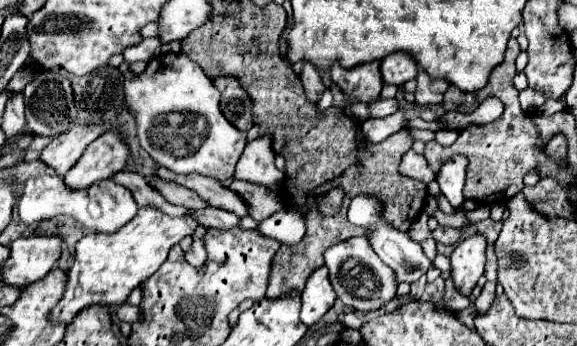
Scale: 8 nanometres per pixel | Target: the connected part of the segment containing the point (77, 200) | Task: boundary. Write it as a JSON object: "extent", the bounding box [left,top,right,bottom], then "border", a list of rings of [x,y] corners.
{"extent":[18,175,138,233],"border":[[[42,175],[36,179],[28,179],[18,193],[18,213],[26,225],[38,223],[42,219],[52,219],[52,217],[64,213],[64,215],[72,215],[78,223],[82,223],[82,227],[86,227],[90,231],[116,233],[120,227],[124,227],[128,221],[132,221],[136,217],[136,211],[138,211],[138,207],[136,207],[132,193],[126,187],[114,183],[112,179],[100,181],[100,183],[92,185],[90,189],[72,191],[64,185],[62,177]]]}

